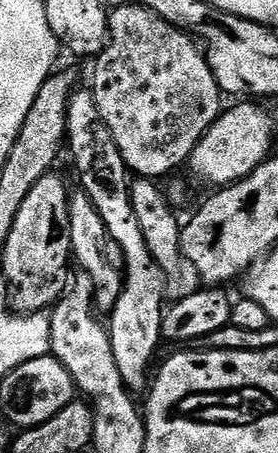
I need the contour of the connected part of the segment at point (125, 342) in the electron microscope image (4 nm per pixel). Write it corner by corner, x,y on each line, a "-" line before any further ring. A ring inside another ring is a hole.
81,89
74,91
68,104
67,148
71,150
82,189
94,202
110,239
121,250
124,273
122,292
107,318
111,352
115,352
115,364
119,364
126,387
133,392
145,392
151,385
153,357
163,345
161,325
167,309
165,273
155,256
151,256
151,248
147,248
147,240
139,229
139,220
135,220
135,208
131,208
131,178
120,149
102,119
92,91

